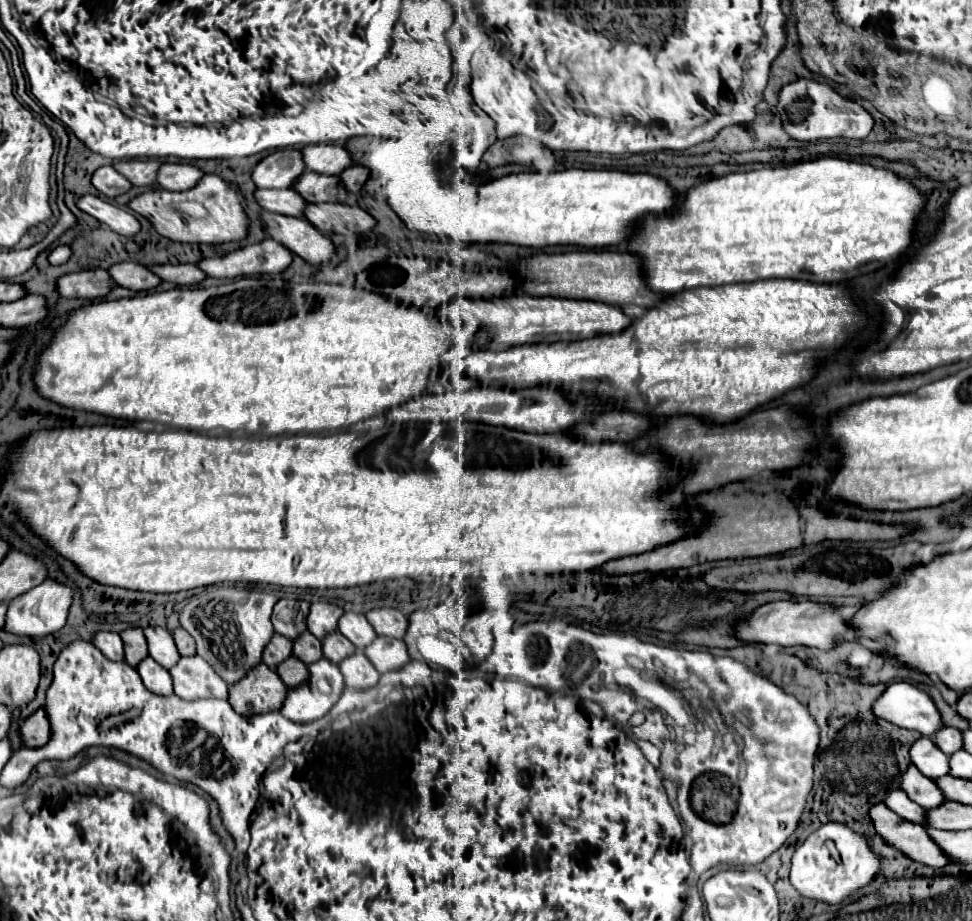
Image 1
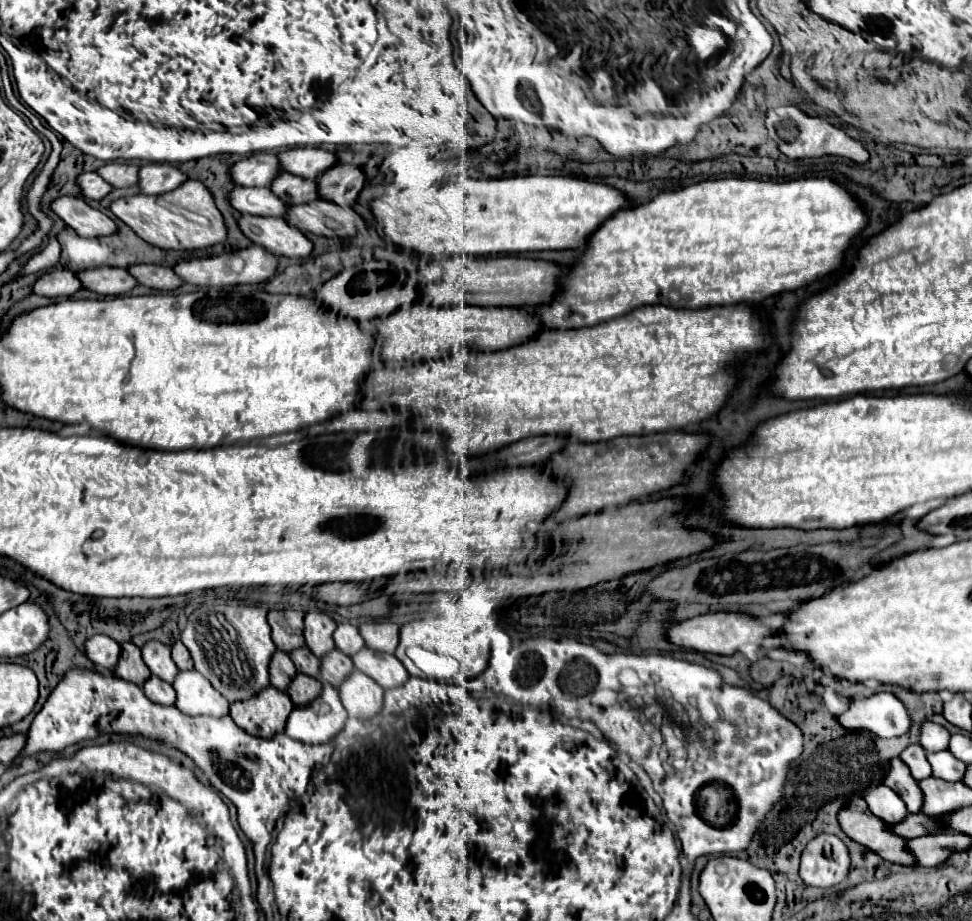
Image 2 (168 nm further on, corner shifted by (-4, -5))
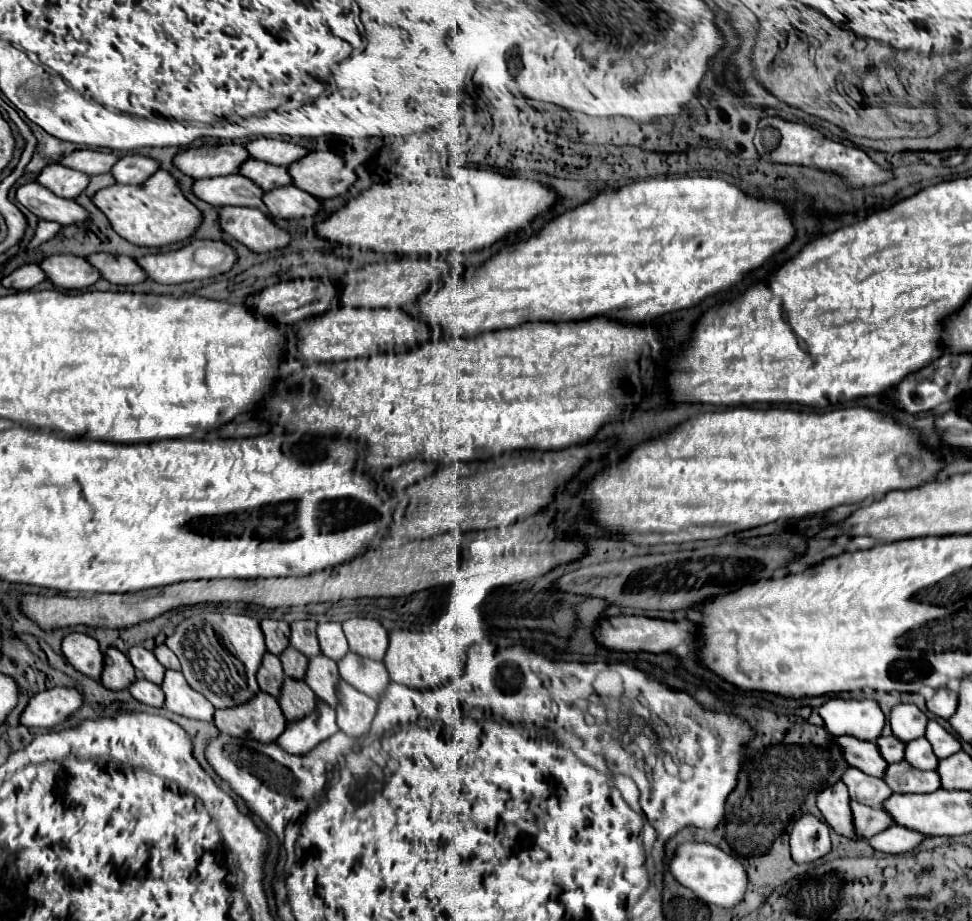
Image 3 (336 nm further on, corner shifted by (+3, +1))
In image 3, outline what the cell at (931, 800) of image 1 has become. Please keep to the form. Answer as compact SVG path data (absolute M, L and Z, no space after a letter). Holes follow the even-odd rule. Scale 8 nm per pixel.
M847 735L837 737L835 741L843 747L845 759L851 767L857 767L867 775L883 779L883 771L887 771L889 763L883 759L883 755L879 755L879 747L875 741L859 741Z

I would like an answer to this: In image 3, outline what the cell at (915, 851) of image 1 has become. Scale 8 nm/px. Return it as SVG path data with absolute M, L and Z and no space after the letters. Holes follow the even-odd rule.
M843 781L835 783L833 787L827 787L817 797L817 807L821 809L825 821L829 823L829 827L835 833L849 837L849 839L861 839L855 831L849 803L851 801L849 801L849 793L847 793L847 785Z

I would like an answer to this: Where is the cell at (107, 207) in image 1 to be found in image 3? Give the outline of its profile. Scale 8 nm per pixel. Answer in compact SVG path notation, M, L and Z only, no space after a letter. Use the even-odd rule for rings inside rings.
M27 183L17 189L17 199L39 219L55 221L59 225L75 225L89 221L91 215L77 201L55 195L41 183Z

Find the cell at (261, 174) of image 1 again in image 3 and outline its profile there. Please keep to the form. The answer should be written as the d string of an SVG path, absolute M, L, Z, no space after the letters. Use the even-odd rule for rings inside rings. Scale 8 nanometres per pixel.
M219 145L203 149L185 149L175 157L179 171L193 179L221 177L239 173L239 167L249 159L249 151L243 145Z

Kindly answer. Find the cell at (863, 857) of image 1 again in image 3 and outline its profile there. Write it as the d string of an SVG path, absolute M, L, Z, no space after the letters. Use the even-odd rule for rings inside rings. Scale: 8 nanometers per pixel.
M813 815L795 821L791 833L791 855L795 863L813 863L831 851L829 827Z

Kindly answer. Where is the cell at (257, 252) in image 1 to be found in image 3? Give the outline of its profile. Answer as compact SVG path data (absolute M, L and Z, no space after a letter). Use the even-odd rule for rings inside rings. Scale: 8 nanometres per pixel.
M193 241L191 245L169 251L169 253L157 253L157 255L145 255L137 259L137 263L147 271L147 275L157 283L185 283L185 281L203 281L217 277L221 273L227 273L237 263L237 253L231 245L223 241ZM201 245L213 245L227 253L225 261L219 267L201 267L195 263L195 249Z

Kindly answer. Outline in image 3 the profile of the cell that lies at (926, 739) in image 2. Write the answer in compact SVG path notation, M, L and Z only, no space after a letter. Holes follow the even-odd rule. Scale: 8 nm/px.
M915 705L893 707L893 711L889 715L889 723L891 723L893 735L897 739L901 739L903 743L909 743L913 739L923 737L923 731L927 729L927 717Z

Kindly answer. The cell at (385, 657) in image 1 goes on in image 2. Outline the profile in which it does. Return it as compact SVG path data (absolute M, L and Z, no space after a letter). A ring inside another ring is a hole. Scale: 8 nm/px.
M366 647L352 657L352 663L358 671L374 679L384 691L404 685L406 679L410 677L404 665L394 655L374 653L372 649L366 649Z

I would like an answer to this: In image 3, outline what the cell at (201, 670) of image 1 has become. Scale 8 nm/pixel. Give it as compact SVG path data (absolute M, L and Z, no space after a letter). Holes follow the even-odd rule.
M167 671L161 687L165 691L165 707L169 711L189 719L213 723L215 707L211 707L211 703L203 695L199 695L189 687L189 683L185 683L181 671Z

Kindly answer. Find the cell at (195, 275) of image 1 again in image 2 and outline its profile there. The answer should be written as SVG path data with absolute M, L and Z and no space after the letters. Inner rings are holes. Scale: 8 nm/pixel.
M130 265L128 273L138 281L138 285L150 289L172 291L182 285L182 281L178 281L178 275L170 267L162 265Z

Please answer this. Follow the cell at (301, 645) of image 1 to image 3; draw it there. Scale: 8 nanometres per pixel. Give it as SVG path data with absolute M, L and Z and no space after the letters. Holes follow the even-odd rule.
M287 647L281 655L279 655L281 663L283 663L283 671L287 677L293 677L293 679L303 679L307 669L309 669L309 659L301 653L301 651L295 651L295 647Z

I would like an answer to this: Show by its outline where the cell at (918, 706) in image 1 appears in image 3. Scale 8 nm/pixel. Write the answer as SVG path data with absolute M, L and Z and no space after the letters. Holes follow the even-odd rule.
M833 697L819 707L819 715L831 735L851 735L861 741L875 741L885 727L885 713L873 699Z

